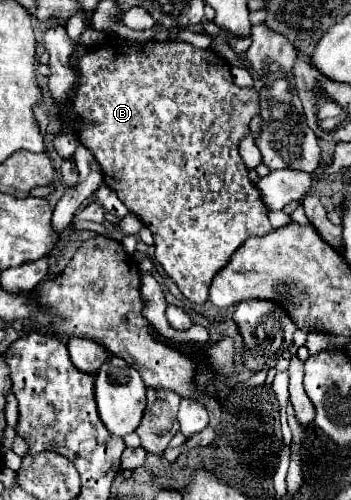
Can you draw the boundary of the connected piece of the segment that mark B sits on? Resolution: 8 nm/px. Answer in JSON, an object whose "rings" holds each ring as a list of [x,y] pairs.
{"rings":[[[113,38],[76,62],[78,90],[68,108],[90,120],[90,126],[80,130],[80,142],[100,162],[104,184],[152,230],[156,260],[194,304],[208,300],[212,278],[246,238],[272,230],[268,208],[248,180],[248,168],[238,154],[238,144],[250,132],[248,124],[260,110],[258,92],[238,88],[232,82],[230,66],[216,64],[220,58],[212,50],[200,50],[187,42],[150,40],[142,44]]]}

